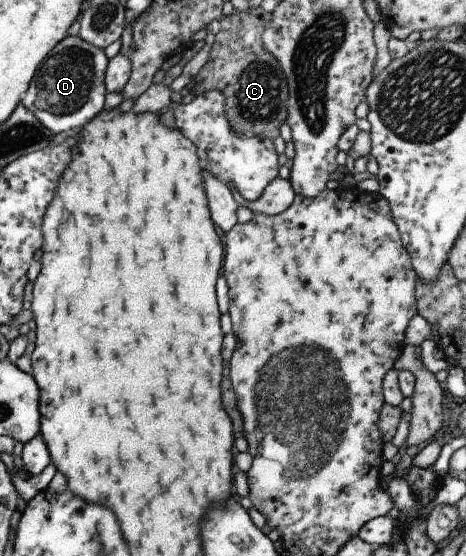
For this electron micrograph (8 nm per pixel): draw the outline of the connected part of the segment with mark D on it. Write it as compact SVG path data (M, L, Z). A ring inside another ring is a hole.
M78 36L65 37L44 56L20 104L53 135L72 128L79 130L102 111L107 94L104 84L106 66L103 50L86 44Z

